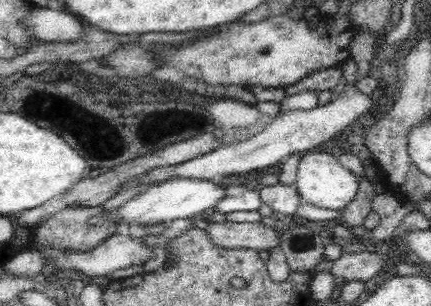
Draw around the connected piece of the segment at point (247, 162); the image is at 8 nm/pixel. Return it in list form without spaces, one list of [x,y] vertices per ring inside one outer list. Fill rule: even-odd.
[[[347,58],[341,65],[342,74],[345,76],[345,90],[341,96],[333,102],[329,101],[327,106],[319,105],[311,110],[294,109],[286,110],[275,118],[268,120],[266,127],[243,143],[227,144],[223,148],[217,148],[205,156],[198,156],[193,160],[179,164],[173,168],[157,168],[149,172],[147,176],[141,177],[133,185],[143,184],[143,182],[163,182],[171,179],[205,179],[213,180],[219,174],[245,174],[251,172],[253,168],[257,170],[278,164],[281,158],[289,157],[290,154],[306,153],[321,142],[334,138],[345,126],[350,126],[357,116],[367,114],[377,108],[377,102],[373,102],[369,95],[361,94],[355,87],[355,64],[351,58]]]

